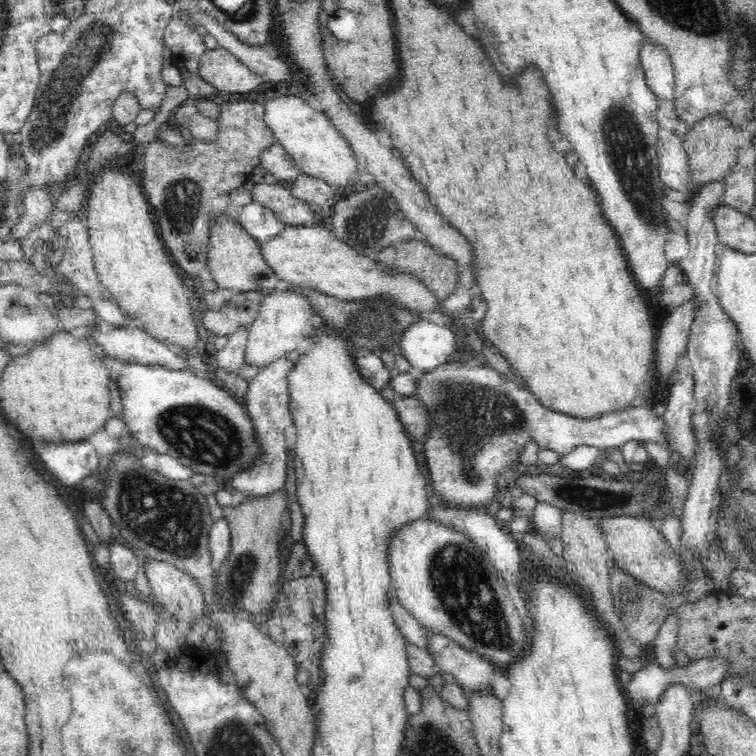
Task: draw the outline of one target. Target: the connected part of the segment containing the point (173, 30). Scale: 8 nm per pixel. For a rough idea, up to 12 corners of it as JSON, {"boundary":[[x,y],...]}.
{"boundary":[[174,12],[164,42],[172,65],[199,74],[207,50],[192,23]]}

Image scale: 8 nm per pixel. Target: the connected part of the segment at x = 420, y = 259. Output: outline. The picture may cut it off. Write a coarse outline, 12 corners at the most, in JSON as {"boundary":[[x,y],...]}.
{"boundary":[[416,238],[374,261],[416,273],[438,297],[457,284],[458,260]]}

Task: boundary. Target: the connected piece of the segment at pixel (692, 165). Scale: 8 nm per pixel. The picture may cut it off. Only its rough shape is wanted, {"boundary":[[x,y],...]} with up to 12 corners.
{"boundary":[[719,116],[683,136],[691,184],[723,180],[739,128]]}

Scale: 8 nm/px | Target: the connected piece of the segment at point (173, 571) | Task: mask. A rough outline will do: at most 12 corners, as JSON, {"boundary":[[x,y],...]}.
{"boundary":[[142,558],[151,594],[189,628],[205,615],[201,585]]}

